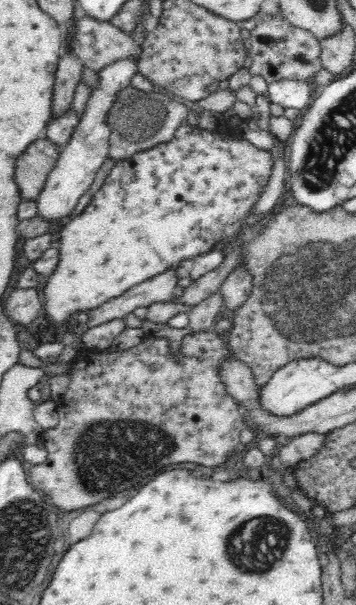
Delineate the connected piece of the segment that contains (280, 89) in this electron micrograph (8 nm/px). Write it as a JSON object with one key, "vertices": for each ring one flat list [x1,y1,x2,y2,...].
{"vertices":[[280,79,269,83,270,103,277,103,284,109,303,109,312,105,312,84,296,79]]}

